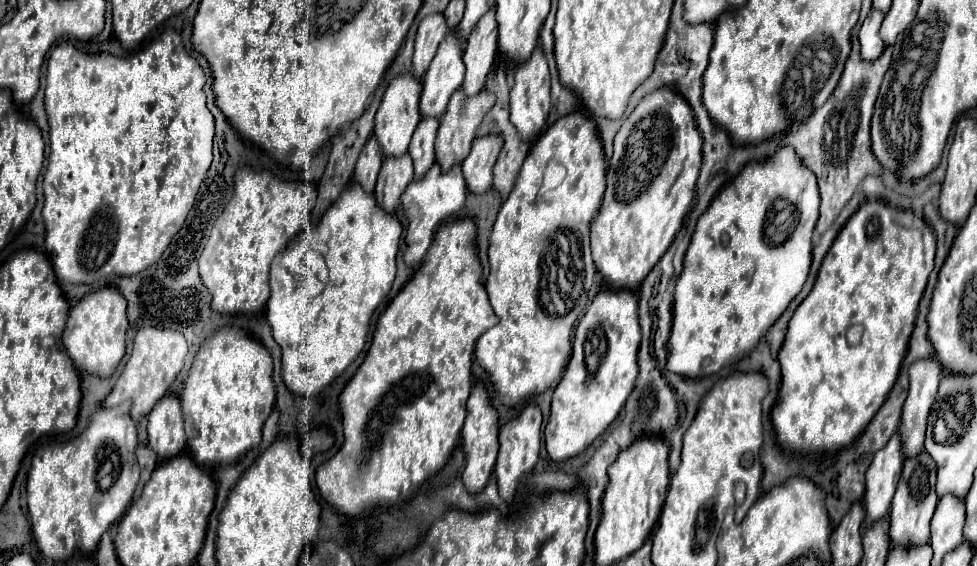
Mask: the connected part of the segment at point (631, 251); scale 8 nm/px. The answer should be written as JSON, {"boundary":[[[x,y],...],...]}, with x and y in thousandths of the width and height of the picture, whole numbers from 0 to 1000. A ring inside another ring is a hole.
{"boundary":[[[680,152],[676,159],[669,159],[665,163],[663,170],[659,170],[655,177],[655,184],[647,194],[647,201],[639,212],[639,219],[635,223],[631,244],[628,244],[628,276],[624,283],[624,293],[622,293],[622,307],[620,307],[620,318],[622,318],[622,329],[620,329],[620,339],[618,339],[618,350],[616,350],[616,364],[614,364],[614,375],[610,382],[610,392],[606,392],[606,403],[604,403],[604,417],[606,417],[606,456],[608,456],[608,466],[612,473],[612,481],[616,484],[618,498],[624,502],[626,509],[643,509],[643,512],[651,512],[655,505],[655,498],[661,491],[661,484],[667,477],[667,470],[678,456],[678,449],[684,442],[684,435],[688,431],[692,410],[698,403],[698,392],[700,392],[700,382],[706,367],[706,357],[710,353],[710,332],[712,332],[712,318],[714,318],[714,304],[716,304],[716,290],[719,290],[719,240],[716,240],[716,230],[712,223],[712,212],[710,212],[710,198],[706,191],[706,184],[700,177],[700,170],[690,155],[690,152]]]}

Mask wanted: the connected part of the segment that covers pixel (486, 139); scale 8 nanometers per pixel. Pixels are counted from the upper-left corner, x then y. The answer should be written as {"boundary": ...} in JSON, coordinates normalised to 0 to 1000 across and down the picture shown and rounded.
{"boundary":[[[499,237],[485,247],[479,279],[473,286],[473,307],[485,343],[493,343],[504,329],[504,297],[516,258],[512,237]]]}

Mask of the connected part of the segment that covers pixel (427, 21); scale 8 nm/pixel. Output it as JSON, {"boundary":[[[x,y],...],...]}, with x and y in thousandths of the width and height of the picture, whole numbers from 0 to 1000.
{"boundary":[[[452,21],[436,28],[430,39],[428,60],[426,60],[426,78],[424,78],[424,106],[422,106],[426,134],[432,134],[438,124],[438,117],[446,95],[446,85],[454,71],[456,57],[459,57],[459,46],[456,46],[456,32]]]}

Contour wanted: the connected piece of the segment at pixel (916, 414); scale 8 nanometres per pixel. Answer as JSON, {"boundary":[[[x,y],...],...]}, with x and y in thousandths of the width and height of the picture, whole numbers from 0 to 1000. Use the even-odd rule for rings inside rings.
{"boundary":[[[954,633],[938,636],[931,647],[931,689],[923,721],[921,763],[925,763],[925,806],[938,806],[946,784],[946,756],[950,728],[956,714],[960,675],[964,664],[964,643]]]}

